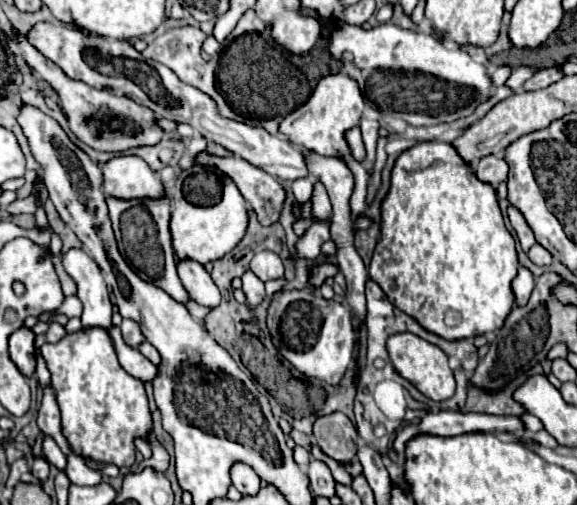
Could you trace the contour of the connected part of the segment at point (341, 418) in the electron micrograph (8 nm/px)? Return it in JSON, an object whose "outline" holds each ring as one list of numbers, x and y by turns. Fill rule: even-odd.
{"outline":[[330,413,314,421,314,439,318,447,338,463,346,465,356,455,358,431,344,413]]}

